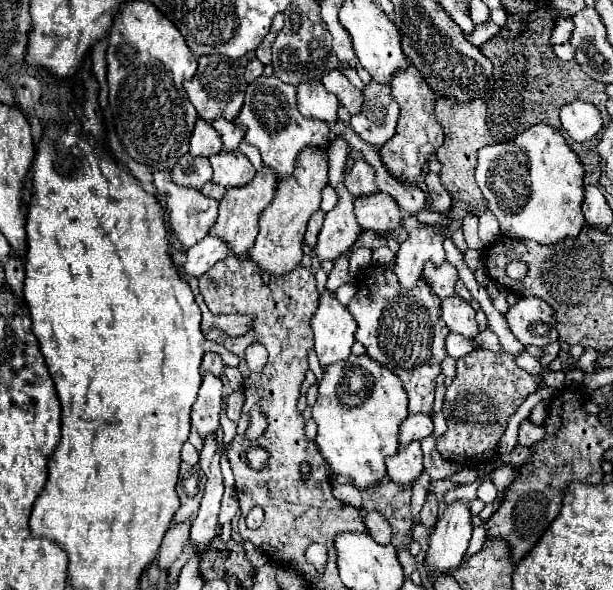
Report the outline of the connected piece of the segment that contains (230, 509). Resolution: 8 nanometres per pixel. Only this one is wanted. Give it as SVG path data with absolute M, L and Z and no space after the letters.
M227 452L221 454L221 468L223 468L223 486L225 486L225 494L221 500L221 508L219 513L219 524L224 525L225 522L231 522L233 516L239 510L239 502L237 502L237 492L235 492L235 476L231 472L231 466L227 462Z

